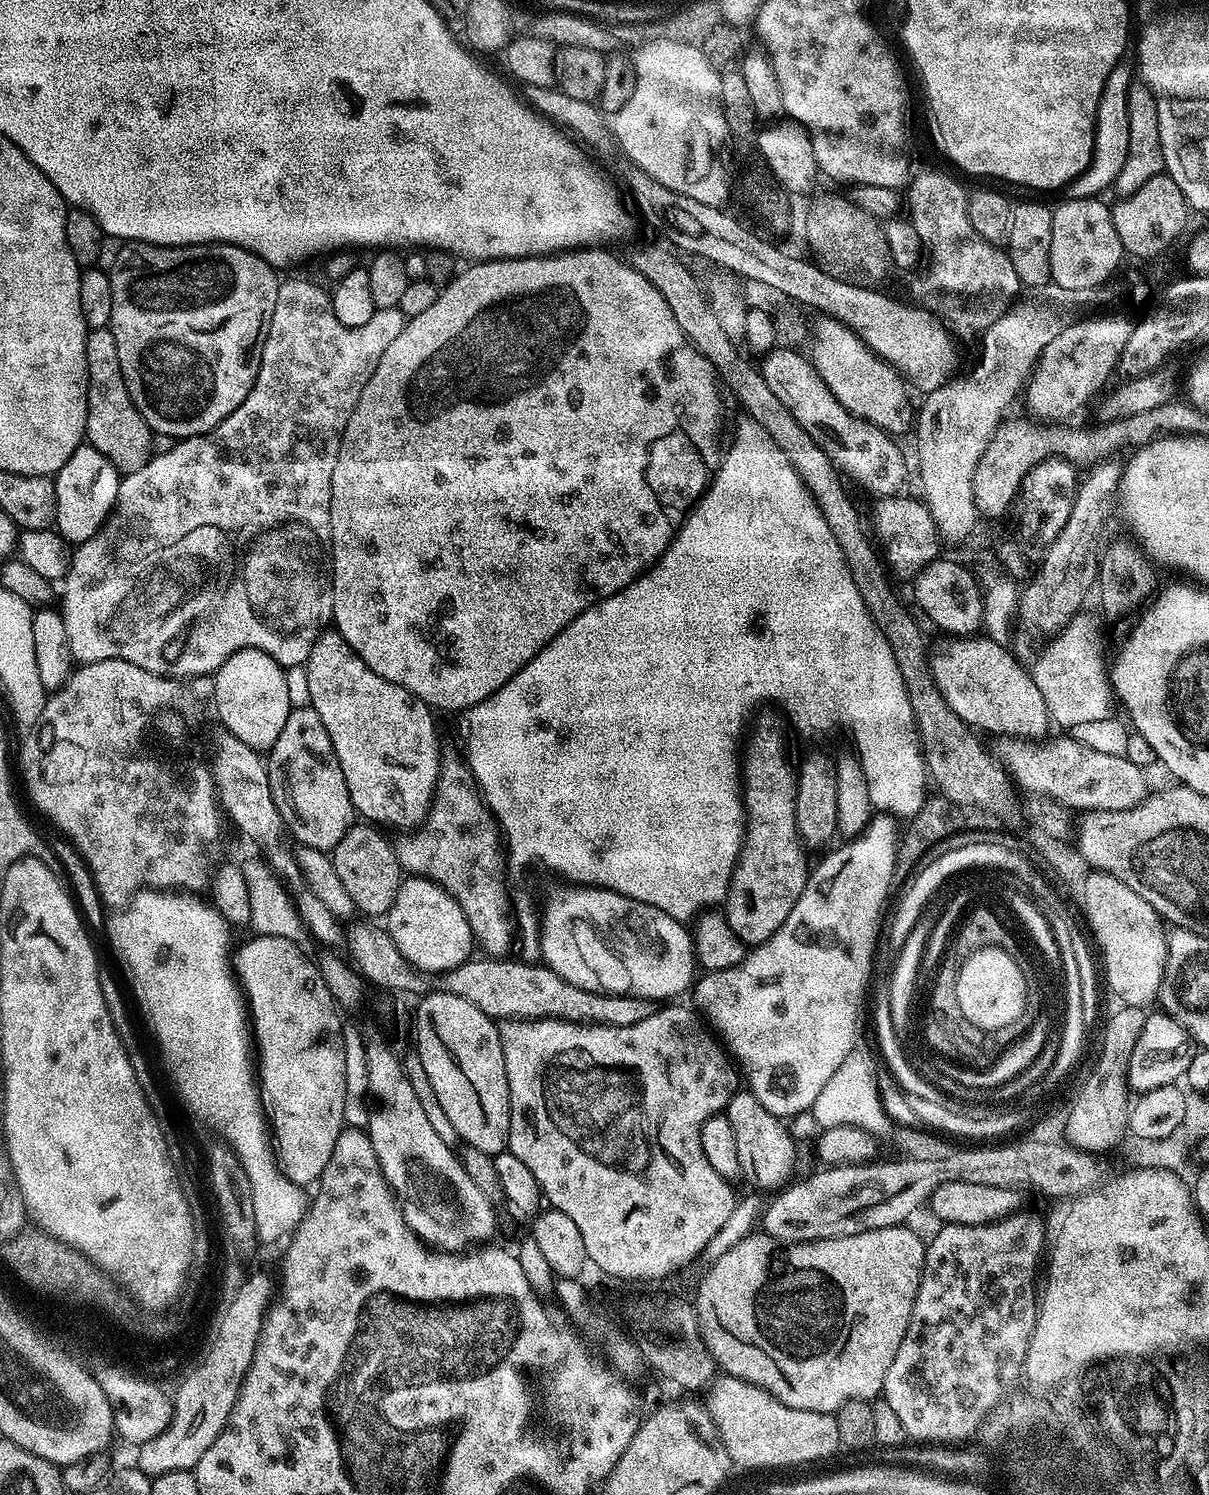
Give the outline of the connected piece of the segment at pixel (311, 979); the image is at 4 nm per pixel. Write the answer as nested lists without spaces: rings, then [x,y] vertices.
[[[253,935],[240,949],[234,952],[234,976],[238,981],[243,995],[246,997],[246,1008],[250,1013],[250,1028],[254,1033],[254,1048],[260,1051],[260,1072],[258,1068],[258,1087],[260,1089],[260,1107],[270,1121],[270,1132],[274,1137],[274,1151],[276,1159],[280,1161],[280,1168],[284,1176],[290,1178],[292,1184],[301,1186],[315,1185],[320,1175],[326,1170],[326,1162],[330,1162],[330,1154],[334,1154],[334,1142],[338,1142],[340,1133],[346,1127],[344,1118],[344,1099],[346,1098],[346,1054],[344,1053],[344,1024],[338,1011],[338,1003],[330,994],[326,982],[322,978],[317,961],[302,954],[300,946],[286,938]]]

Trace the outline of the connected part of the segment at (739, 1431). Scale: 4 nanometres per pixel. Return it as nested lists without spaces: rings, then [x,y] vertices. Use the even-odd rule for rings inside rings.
[[[727,1374],[711,1385],[708,1394],[707,1410],[737,1465],[784,1468],[787,1464],[808,1464],[834,1455],[841,1447],[835,1415],[787,1408],[764,1388]]]

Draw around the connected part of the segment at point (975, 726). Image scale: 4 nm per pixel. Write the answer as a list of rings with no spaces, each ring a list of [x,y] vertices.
[[[953,639],[953,644],[937,660],[935,657],[931,661],[930,671],[950,710],[966,721],[969,728],[981,733],[993,732],[1000,736],[1005,732],[1008,736],[1020,736],[1016,738],[1046,735],[1050,719],[1031,671],[1025,666],[1023,668],[1003,648],[1001,641],[976,639]]]

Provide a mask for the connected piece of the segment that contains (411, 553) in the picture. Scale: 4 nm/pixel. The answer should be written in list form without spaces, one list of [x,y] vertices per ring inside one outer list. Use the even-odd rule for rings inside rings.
[[[589,246],[589,247],[586,247],[586,248],[577,248],[577,249],[575,249],[575,250],[565,250],[565,251],[562,251],[562,252],[557,252],[557,253],[555,253],[555,254],[541,254],[541,255],[539,255],[539,256],[520,256],[520,257],[518,257],[518,259],[516,259],[516,260],[482,260],[482,261],[479,261],[479,262],[472,262],[472,263],[469,263],[469,264],[468,264],[468,265],[467,265],[467,267],[468,267],[468,269],[466,269],[466,270],[465,270],[465,272],[464,272],[464,269],[463,269],[463,270],[460,270],[460,271],[457,271],[457,273],[456,273],[456,275],[455,275],[455,276],[453,276],[453,277],[452,277],[452,279],[451,279],[451,280],[449,280],[449,281],[448,281],[448,283],[447,283],[447,284],[445,284],[445,285],[443,285],[443,287],[441,287],[441,288],[440,288],[440,293],[439,293],[439,294],[438,294],[438,299],[437,299],[437,300],[435,300],[435,301],[434,301],[434,303],[433,303],[433,304],[432,304],[432,305],[431,305],[431,306],[430,306],[430,307],[429,307],[429,308],[427,308],[427,309],[426,309],[426,310],[425,310],[425,311],[424,311],[424,312],[423,312],[423,313],[422,313],[422,314],[418,314],[418,315],[417,315],[417,316],[413,316],[413,317],[411,317],[411,319],[409,319],[409,320],[408,320],[408,321],[407,321],[407,323],[405,323],[405,326],[404,326],[404,329],[403,329],[403,330],[402,330],[402,334],[398,334],[398,338],[394,338],[394,342],[390,342],[390,347],[388,347],[388,349],[387,349],[387,350],[386,350],[386,354],[382,354],[382,359],[381,359],[381,360],[379,360],[379,362],[378,362],[378,366],[377,366],[377,368],[375,368],[375,369],[374,369],[374,374],[370,374],[370,382],[366,382],[366,386],[365,386],[365,387],[364,387],[364,389],[363,389],[363,390],[362,390],[362,398],[358,398],[358,406],[354,406],[354,414],[350,414],[350,422],[346,422],[346,430],[345,430],[345,431],[344,431],[344,433],[343,433],[343,434],[342,434],[342,442],[341,442],[341,443],[340,443],[340,449],[339,449],[339,450],[338,450],[338,462],[334,462],[334,478],[333,478],[333,479],[332,479],[332,497],[331,497],[331,498],[330,498],[330,526],[331,526],[331,527],[332,527],[332,589],[333,589],[333,590],[334,590],[334,598],[335,598],[335,602],[334,602],[334,610],[333,610],[333,611],[332,611],[332,615],[333,615],[333,625],[334,625],[334,626],[335,626],[335,629],[336,629],[336,630],[337,630],[337,632],[339,632],[339,633],[340,633],[340,636],[341,636],[341,637],[343,637],[343,639],[344,639],[344,640],[345,640],[345,641],[346,641],[346,643],[347,643],[347,644],[348,644],[348,645],[350,645],[350,647],[351,647],[351,648],[352,648],[352,649],[353,649],[353,650],[355,650],[355,652],[356,652],[356,656],[358,656],[358,657],[361,657],[361,658],[362,658],[362,662],[363,662],[363,663],[364,663],[364,665],[365,665],[365,666],[367,666],[367,668],[369,668],[369,669],[370,669],[370,670],[374,670],[374,674],[378,674],[378,675],[379,675],[379,676],[381,676],[381,677],[382,677],[382,678],[386,678],[386,679],[387,679],[387,680],[389,680],[389,681],[390,681],[390,682],[394,682],[394,683],[395,683],[395,684],[397,684],[397,685],[398,685],[398,686],[402,686],[402,687],[403,687],[403,688],[404,688],[404,689],[405,689],[405,690],[406,690],[406,691],[408,691],[408,693],[410,693],[410,694],[411,694],[411,696],[415,696],[415,697],[416,697],[416,699],[417,699],[417,700],[425,700],[425,701],[426,701],[426,702],[427,702],[427,704],[428,704],[428,706],[429,706],[429,708],[431,708],[431,709],[433,709],[433,710],[439,710],[439,708],[445,708],[445,710],[446,710],[446,711],[448,711],[448,712],[460,712],[460,711],[461,711],[461,712],[460,712],[460,713],[463,713],[463,712],[464,712],[464,711],[465,711],[465,710],[467,710],[467,709],[469,709],[469,708],[472,708],[472,707],[474,707],[474,705],[475,705],[475,704],[477,704],[477,703],[478,703],[478,702],[482,702],[482,701],[483,701],[483,700],[485,700],[485,699],[486,699],[486,698],[490,698],[490,697],[491,697],[491,696],[493,696],[493,694],[494,694],[494,693],[495,693],[495,692],[497,692],[497,691],[498,691],[498,690],[499,690],[499,688],[501,688],[501,686],[502,686],[502,685],[504,685],[504,684],[505,684],[505,682],[506,682],[506,681],[507,681],[507,680],[508,680],[508,679],[510,679],[510,678],[511,678],[511,677],[512,677],[512,676],[513,676],[513,675],[514,675],[514,674],[518,674],[518,670],[522,670],[522,666],[526,666],[526,662],[530,662],[530,658],[534,658],[534,657],[535,657],[535,656],[536,656],[536,655],[537,655],[537,654],[538,654],[538,650],[542,650],[542,649],[543,649],[543,648],[545,648],[545,647],[546,647],[546,646],[547,646],[547,645],[548,645],[548,643],[549,643],[549,642],[550,642],[550,641],[551,641],[551,640],[553,640],[553,638],[554,638],[554,637],[555,637],[555,636],[556,636],[556,635],[558,635],[558,633],[560,633],[560,631],[561,631],[561,630],[563,630],[563,629],[564,629],[564,628],[565,628],[565,627],[566,627],[566,625],[567,625],[567,624],[569,624],[569,623],[570,623],[570,622],[574,622],[574,618],[578,618],[578,614],[582,614],[582,613],[583,613],[583,612],[584,612],[584,611],[585,611],[585,610],[587,610],[587,608],[588,608],[588,606],[589,606],[589,604],[597,604],[597,602],[598,602],[598,601],[600,601],[600,600],[605,600],[605,599],[606,599],[606,598],[610,598],[610,597],[611,597],[611,596],[613,596],[613,595],[614,595],[614,594],[618,594],[618,593],[619,593],[619,592],[620,592],[620,591],[622,591],[622,589],[623,589],[623,588],[625,588],[625,587],[626,587],[626,586],[630,586],[630,582],[634,582],[634,581],[635,581],[635,580],[636,580],[636,578],[637,578],[637,576],[639,576],[639,575],[640,575],[640,573],[641,573],[641,572],[643,572],[643,571],[645,571],[645,570],[647,570],[647,569],[649,569],[649,568],[651,568],[651,567],[652,567],[652,565],[653,565],[653,564],[655,564],[655,563],[656,563],[656,561],[657,561],[657,560],[659,560],[659,558],[660,558],[660,555],[662,555],[662,554],[663,554],[663,552],[665,552],[665,551],[666,551],[666,550],[667,550],[667,548],[668,548],[668,547],[670,547],[670,546],[671,546],[671,544],[672,544],[672,539],[674,539],[674,537],[675,537],[675,536],[676,536],[676,534],[677,534],[677,532],[679,532],[679,530],[680,530],[680,528],[681,528],[681,526],[682,526],[682,525],[683,525],[683,524],[684,524],[684,522],[685,522],[685,520],[687,520],[687,519],[688,519],[688,514],[689,514],[689,512],[691,512],[691,511],[692,511],[692,509],[693,509],[693,507],[694,507],[694,505],[695,505],[695,503],[696,503],[696,501],[697,501],[697,500],[699,500],[699,499],[700,499],[700,497],[701,497],[701,496],[703,496],[703,495],[704,495],[704,493],[705,493],[705,491],[706,491],[706,489],[707,489],[707,487],[708,487],[708,485],[709,485],[709,484],[711,484],[711,482],[712,482],[712,477],[713,477],[713,476],[715,476],[715,474],[716,474],[716,470],[717,470],[717,468],[719,468],[719,467],[720,467],[720,462],[721,462],[721,459],[722,459],[722,447],[721,447],[721,448],[720,448],[720,392],[721,392],[721,393],[722,393],[722,388],[721,388],[721,385],[720,385],[720,384],[719,384],[719,383],[718,383],[718,377],[717,377],[717,374],[716,374],[716,371],[715,371],[715,370],[714,370],[714,366],[713,366],[713,365],[712,365],[712,364],[711,364],[711,362],[710,362],[710,361],[708,361],[708,359],[706,359],[706,357],[705,357],[705,356],[703,356],[703,355],[702,355],[702,354],[701,354],[701,353],[700,353],[700,351],[699,351],[699,350],[697,350],[697,348],[695,348],[695,347],[694,347],[694,346],[693,346],[693,345],[692,345],[692,344],[691,344],[691,342],[690,342],[690,341],[689,341],[689,340],[688,340],[688,339],[687,339],[687,338],[686,338],[686,334],[682,334],[682,326],[678,326],[678,322],[677,322],[677,320],[675,320],[675,319],[674,319],[674,313],[673,313],[673,312],[672,312],[672,311],[670,311],[670,306],[666,306],[666,298],[662,298],[662,294],[658,294],[658,290],[654,290],[654,286],[650,286],[650,282],[646,282],[646,278],[642,278],[642,274],[638,274],[638,270],[634,270],[634,269],[633,269],[633,268],[632,268],[632,265],[631,265],[631,264],[629,264],[629,263],[627,263],[627,262],[625,262],[625,261],[624,261],[624,260],[623,260],[623,259],[621,259],[621,257],[620,257],[620,260],[621,260],[621,261],[620,261],[620,260],[619,260],[619,258],[618,258],[618,257],[616,257],[616,256],[615,256],[615,254],[614,254],[614,253],[612,253],[612,252],[603,252],[603,250],[602,250],[602,249],[603,249],[603,247],[600,247],[600,246]]]

